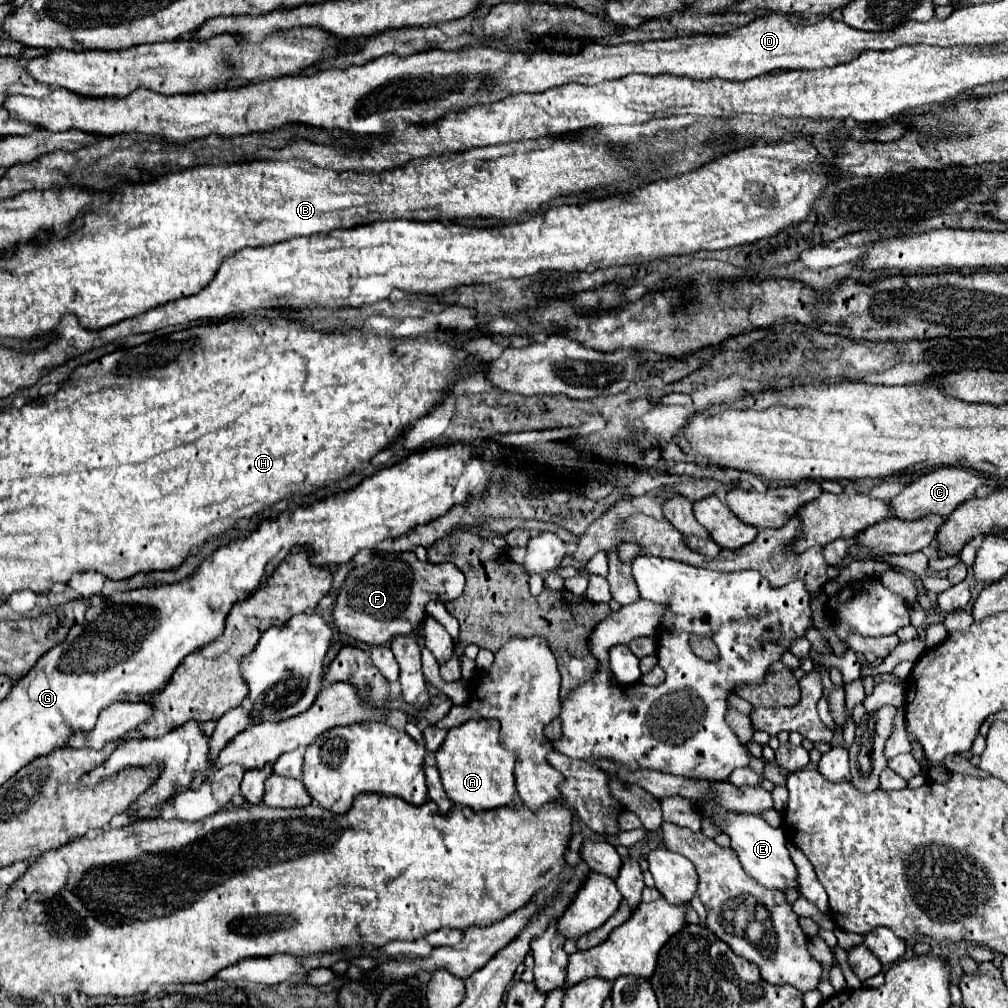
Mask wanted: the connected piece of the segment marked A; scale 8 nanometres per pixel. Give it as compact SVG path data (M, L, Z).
M471 719L449 729L443 745L437 751L437 767L443 787L453 803L467 805L473 811L497 809L513 805L515 797L515 751L503 747L497 719Z

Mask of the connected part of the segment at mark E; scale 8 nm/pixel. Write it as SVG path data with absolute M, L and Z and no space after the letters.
M707 795L703 801L693 801L693 809L701 817L709 815L713 825L717 825L721 829L721 833L725 833L731 839L731 849L737 853L743 869L755 881L759 881L767 889L785 891L787 887L797 887L797 881L795 881L797 873L795 873L795 865L789 857L787 839L785 839L783 829L773 829L763 817L757 817L757 815L739 815L737 811L727 811L725 807L721 807L717 803L717 799L713 795Z

